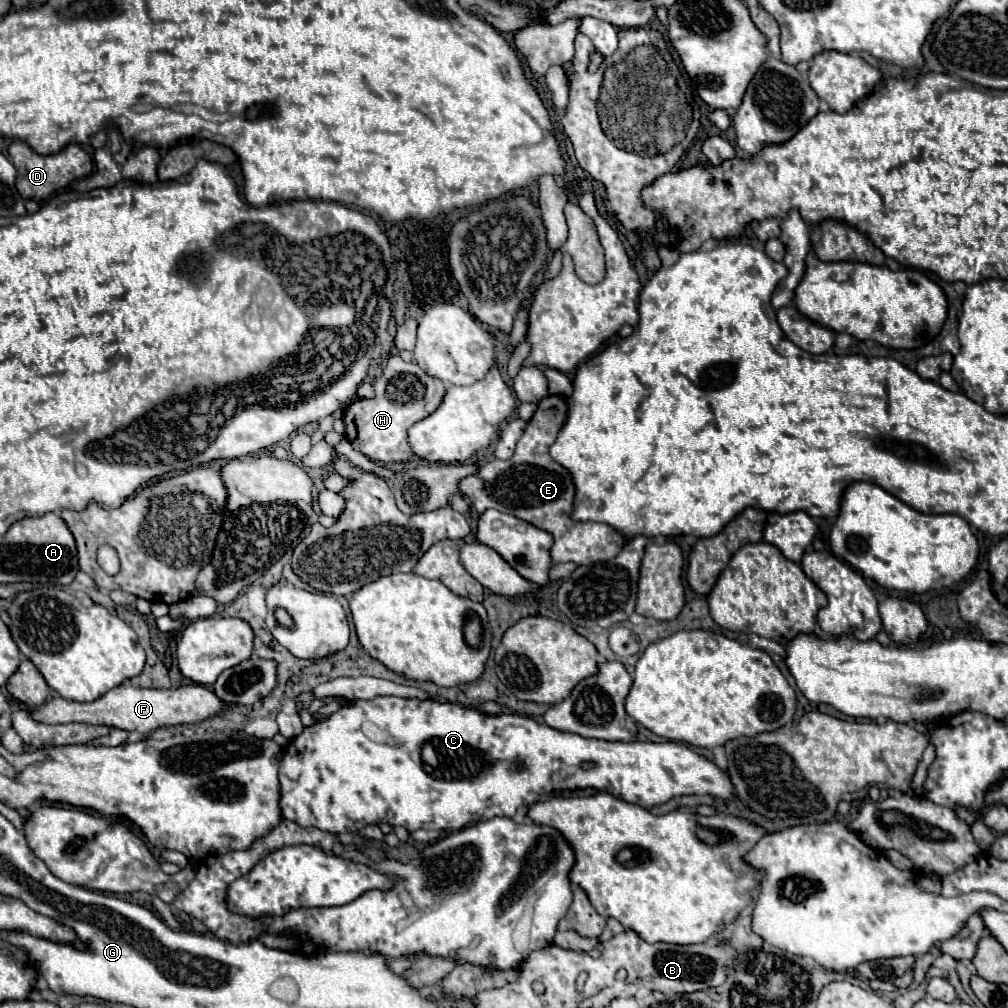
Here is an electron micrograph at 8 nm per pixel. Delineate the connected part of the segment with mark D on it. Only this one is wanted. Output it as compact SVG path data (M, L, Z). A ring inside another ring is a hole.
M13 141L9 145L9 159L17 169L17 181L15 181L17 191L21 193L23 199L33 199L33 201L43 201L49 195L53 195L55 191L67 189L71 183L81 181L83 177L87 177L93 171L91 157L75 143L71 143L69 147L65 147L63 151L55 153L55 155L37 155L25 143Z

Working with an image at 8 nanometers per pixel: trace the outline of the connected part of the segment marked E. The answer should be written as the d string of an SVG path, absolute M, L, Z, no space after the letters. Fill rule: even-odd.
M549 395L539 401L535 415L527 423L521 439L517 441L511 459L493 459L485 467L477 469L459 481L459 491L471 501L475 515L487 509L497 509L501 513L515 515L547 533L553 535L553 547L549 549L553 563L577 563L591 565L597 561L607 561L621 551L627 539L605 523L579 523L569 517L573 507L575 487L569 473L551 459L549 447L557 439L557 433L565 421L567 401L559 395Z

